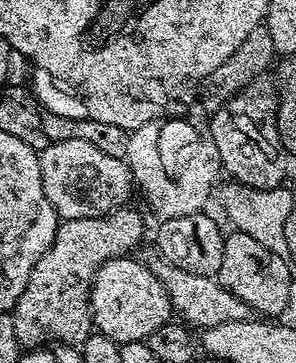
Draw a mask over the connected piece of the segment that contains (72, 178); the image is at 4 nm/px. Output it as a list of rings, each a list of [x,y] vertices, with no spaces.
[[[59,141],[47,145],[40,153],[39,173],[43,177],[43,193],[47,201],[57,210],[58,216],[62,220],[86,219],[87,217],[99,217],[100,215],[110,215],[119,207],[124,207],[130,202],[129,194],[134,193],[135,184],[133,175],[124,159],[107,157],[107,153],[95,149],[95,145],[90,145],[88,141]]]

